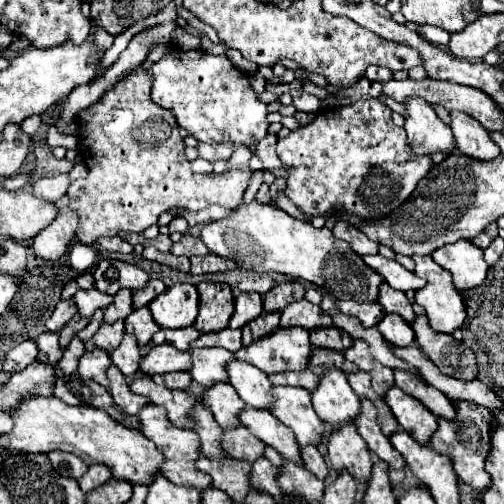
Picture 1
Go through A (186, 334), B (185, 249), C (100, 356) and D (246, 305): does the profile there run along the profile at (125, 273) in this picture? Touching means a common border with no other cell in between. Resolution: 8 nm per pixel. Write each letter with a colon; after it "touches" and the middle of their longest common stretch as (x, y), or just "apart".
A: apart
B: apart
C: apart
D: apart

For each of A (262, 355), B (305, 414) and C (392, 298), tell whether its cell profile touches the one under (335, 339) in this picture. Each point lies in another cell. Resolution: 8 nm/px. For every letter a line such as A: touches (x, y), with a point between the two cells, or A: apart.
A: touches (309, 339)
B: apart
C: apart

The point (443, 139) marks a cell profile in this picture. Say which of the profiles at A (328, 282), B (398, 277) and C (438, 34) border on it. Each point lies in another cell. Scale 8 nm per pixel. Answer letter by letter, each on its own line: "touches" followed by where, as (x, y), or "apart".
A: apart
B: apart
C: apart

